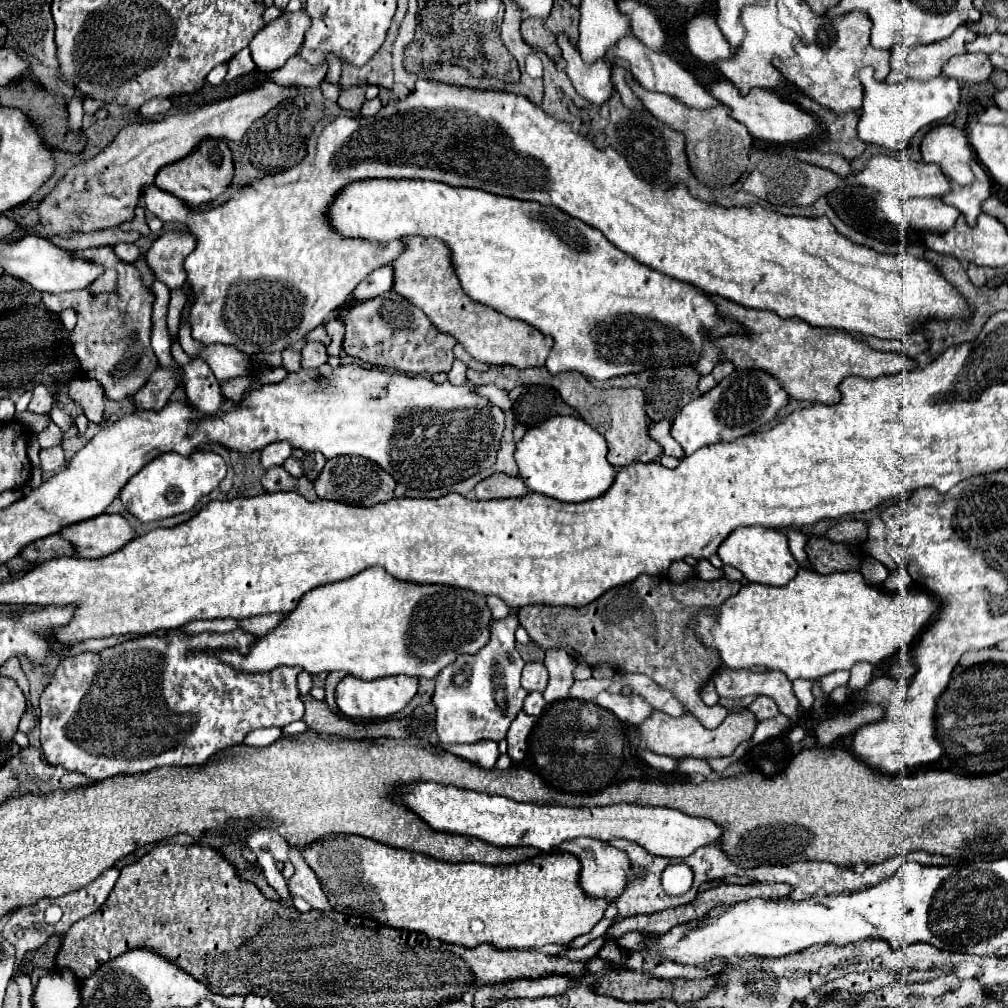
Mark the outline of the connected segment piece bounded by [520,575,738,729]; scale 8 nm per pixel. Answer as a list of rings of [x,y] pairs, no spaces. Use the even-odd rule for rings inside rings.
[[[640,575],[636,581],[614,587],[590,605],[578,609],[552,605],[520,609],[520,625],[528,631],[532,643],[544,651],[564,649],[578,663],[590,667],[606,663],[620,673],[648,675],[662,689],[670,691],[700,723],[714,729],[722,723],[720,705],[708,707],[700,697],[700,689],[720,667],[720,659],[714,651],[708,653],[708,649],[686,631],[686,625],[698,609],[722,605],[736,589],[738,585],[726,579],[702,581],[692,577],[676,585],[668,577]]]

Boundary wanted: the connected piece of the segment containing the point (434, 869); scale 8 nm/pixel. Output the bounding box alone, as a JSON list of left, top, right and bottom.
[300,835,606,949]

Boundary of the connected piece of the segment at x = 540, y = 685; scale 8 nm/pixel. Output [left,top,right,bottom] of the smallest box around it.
[522,663,548,693]

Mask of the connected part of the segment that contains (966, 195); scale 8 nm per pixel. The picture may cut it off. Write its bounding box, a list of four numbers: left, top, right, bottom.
[944,161,990,225]

